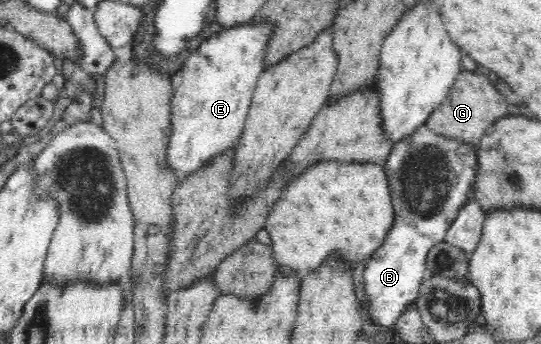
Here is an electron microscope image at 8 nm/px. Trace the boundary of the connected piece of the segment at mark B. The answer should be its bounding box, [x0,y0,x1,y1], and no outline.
[364,124,479,328]

